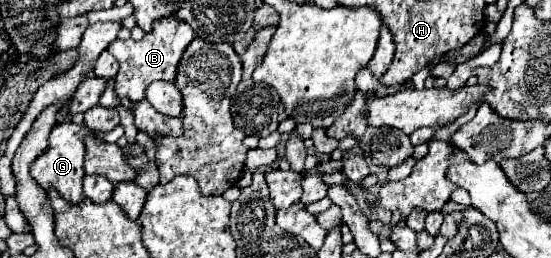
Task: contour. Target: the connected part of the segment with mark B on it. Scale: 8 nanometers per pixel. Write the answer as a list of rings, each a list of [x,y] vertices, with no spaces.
[[[159,19],[157,23],[153,23],[153,31],[145,33],[145,37],[141,41],[133,41],[133,39],[113,41],[107,49],[119,61],[119,73],[115,79],[117,97],[119,99],[129,97],[131,101],[141,101],[141,99],[145,99],[145,87],[151,81],[163,79],[163,81],[173,83],[181,53],[193,41],[193,37],[195,37],[195,33],[189,27],[189,23],[181,23],[181,19]]]

